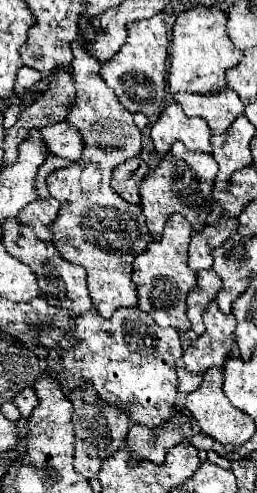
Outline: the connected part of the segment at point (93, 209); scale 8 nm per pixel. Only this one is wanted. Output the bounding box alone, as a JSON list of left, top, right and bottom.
[48,18,150,318]

